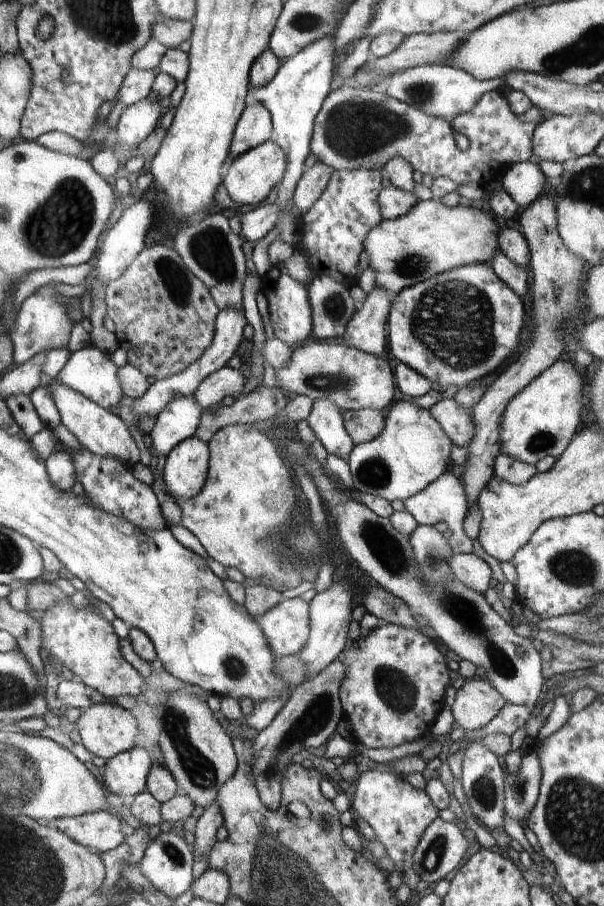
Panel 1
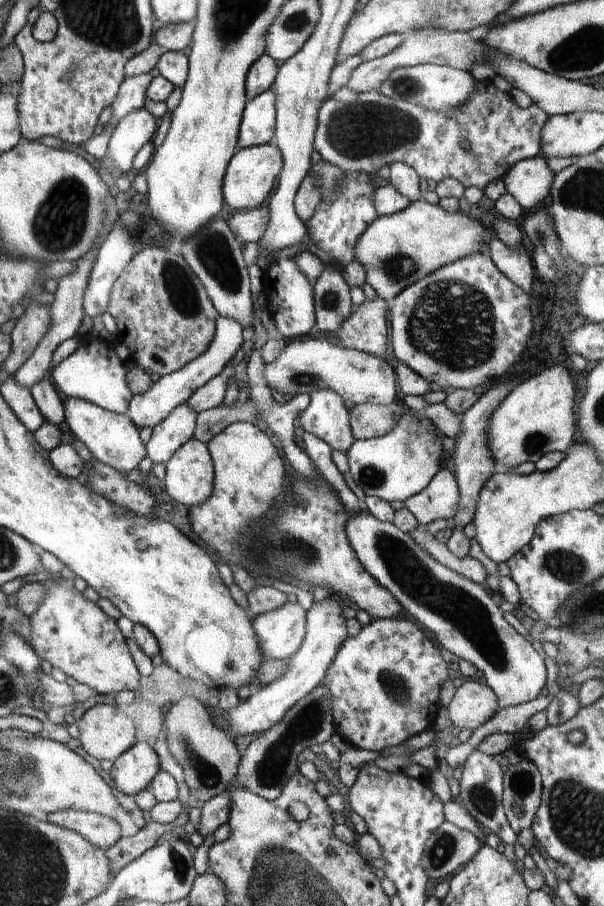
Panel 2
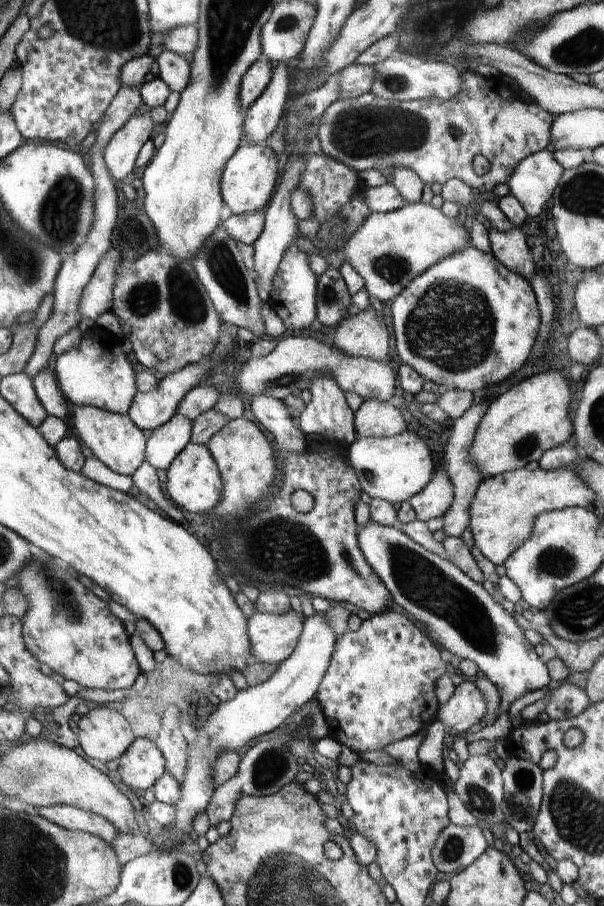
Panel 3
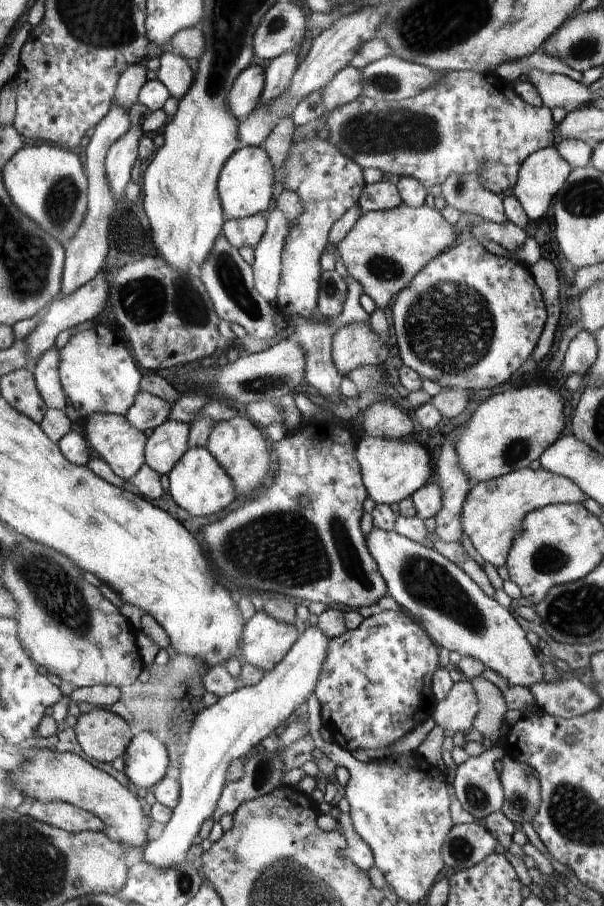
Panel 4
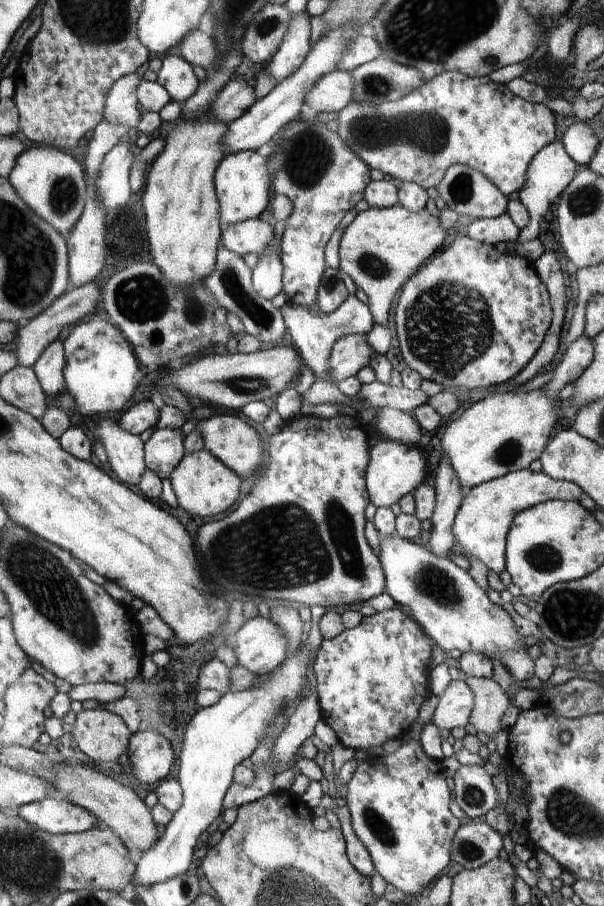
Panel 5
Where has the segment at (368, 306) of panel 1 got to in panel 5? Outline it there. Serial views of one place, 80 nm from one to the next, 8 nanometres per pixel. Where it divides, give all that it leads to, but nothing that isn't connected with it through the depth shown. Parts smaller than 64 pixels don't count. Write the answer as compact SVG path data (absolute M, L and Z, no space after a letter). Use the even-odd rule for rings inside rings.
M345 334L331 348L330 366L333 382L338 385L349 376L356 376L358 371L369 364L375 350L366 341L366 335Z

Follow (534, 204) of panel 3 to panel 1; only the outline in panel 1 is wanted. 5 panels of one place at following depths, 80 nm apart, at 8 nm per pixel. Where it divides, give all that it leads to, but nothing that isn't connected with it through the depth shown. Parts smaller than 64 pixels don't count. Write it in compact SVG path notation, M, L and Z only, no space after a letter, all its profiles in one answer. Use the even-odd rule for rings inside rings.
M534 159L510 165L500 181L501 188L510 195L520 210L525 209L547 190L545 176Z

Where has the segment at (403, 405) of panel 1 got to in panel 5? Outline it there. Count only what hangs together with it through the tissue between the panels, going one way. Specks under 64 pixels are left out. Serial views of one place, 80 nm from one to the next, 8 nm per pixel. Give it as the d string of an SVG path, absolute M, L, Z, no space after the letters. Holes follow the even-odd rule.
M376 439L370 450L370 462L366 472L366 484L374 504L377 507L390 507L405 494L414 492L426 480L427 462L427 457L417 446Z

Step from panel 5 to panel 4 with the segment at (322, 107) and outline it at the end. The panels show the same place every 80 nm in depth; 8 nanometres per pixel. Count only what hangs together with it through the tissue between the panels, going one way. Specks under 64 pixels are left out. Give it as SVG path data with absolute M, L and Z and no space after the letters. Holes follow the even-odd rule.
M350 64L336 74L330 84L320 91L327 112L334 107L352 102L363 94L363 72Z

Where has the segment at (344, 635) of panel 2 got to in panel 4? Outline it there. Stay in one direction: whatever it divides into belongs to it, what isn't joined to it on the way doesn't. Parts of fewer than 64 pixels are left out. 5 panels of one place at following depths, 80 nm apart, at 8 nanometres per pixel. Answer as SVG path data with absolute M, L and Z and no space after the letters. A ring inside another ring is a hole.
M303 624L300 640L271 671L265 672L260 682L251 687L240 686L196 716L184 742L179 764L180 800L173 808L173 816L166 823L162 836L146 842L142 854L146 862L158 868L168 868L186 861L192 838L198 834L202 820L212 816L221 790L227 783L228 765L256 748L262 738L292 716L292 712L315 692L316 680L322 674L329 646L330 638L318 625Z

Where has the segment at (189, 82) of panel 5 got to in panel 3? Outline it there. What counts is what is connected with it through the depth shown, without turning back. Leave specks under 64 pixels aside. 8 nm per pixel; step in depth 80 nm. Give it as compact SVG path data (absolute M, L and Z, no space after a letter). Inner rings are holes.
M164 50L157 56L159 74L158 76L166 81L166 84L174 92L182 93L189 86L192 73L188 62L175 52Z

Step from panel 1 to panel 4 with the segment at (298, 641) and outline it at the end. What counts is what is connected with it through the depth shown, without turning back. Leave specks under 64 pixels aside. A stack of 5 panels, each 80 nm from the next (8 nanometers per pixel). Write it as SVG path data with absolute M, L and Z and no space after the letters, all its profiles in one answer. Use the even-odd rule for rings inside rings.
M255 612L247 621L241 641L241 661L263 672L271 671L300 640L301 627Z

